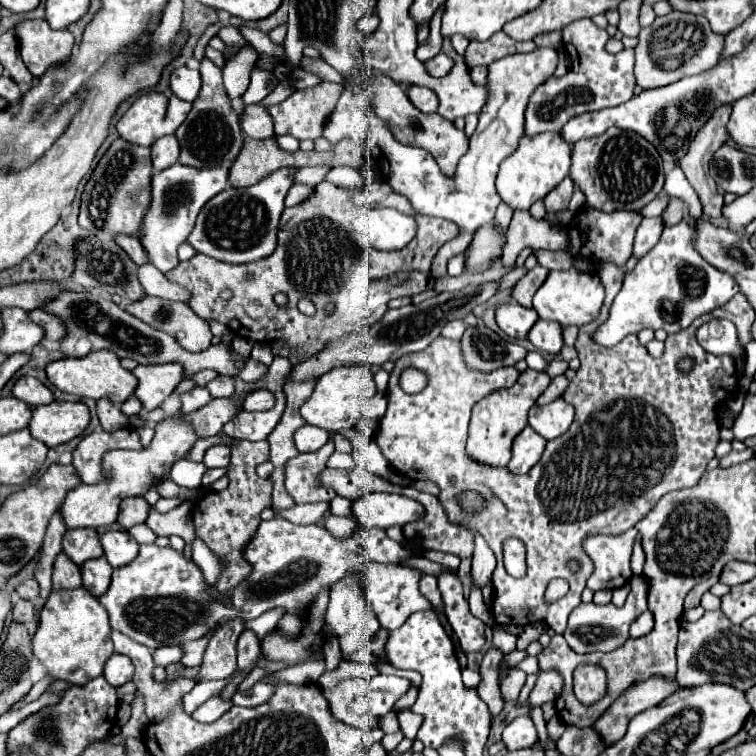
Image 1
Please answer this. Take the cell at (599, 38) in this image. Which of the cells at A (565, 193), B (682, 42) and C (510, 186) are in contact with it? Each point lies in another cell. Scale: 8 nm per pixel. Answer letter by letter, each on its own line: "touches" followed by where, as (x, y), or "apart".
A: apart
B: touches (633, 67)
C: touches (541, 133)

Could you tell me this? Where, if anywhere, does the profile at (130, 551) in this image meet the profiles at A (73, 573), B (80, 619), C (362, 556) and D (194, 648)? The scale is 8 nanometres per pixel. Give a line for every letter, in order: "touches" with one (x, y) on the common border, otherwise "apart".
A: apart
B: apart
C: touches (130, 560)
D: apart

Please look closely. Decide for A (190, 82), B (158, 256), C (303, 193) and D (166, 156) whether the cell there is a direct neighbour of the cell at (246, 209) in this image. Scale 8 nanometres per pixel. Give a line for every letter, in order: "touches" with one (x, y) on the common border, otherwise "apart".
A: apart
B: touches (203, 206)
C: touches (286, 194)
D: apart

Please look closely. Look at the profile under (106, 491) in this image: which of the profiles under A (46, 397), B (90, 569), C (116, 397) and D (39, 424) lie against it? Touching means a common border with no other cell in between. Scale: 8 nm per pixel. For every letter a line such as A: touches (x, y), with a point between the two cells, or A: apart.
A: apart
B: apart
C: apart
D: apart

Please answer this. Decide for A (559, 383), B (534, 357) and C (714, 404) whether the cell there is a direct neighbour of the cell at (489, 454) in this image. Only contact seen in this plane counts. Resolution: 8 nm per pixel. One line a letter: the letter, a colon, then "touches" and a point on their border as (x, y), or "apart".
A: touches (543, 392)
B: touches (536, 370)
C: touches (468, 427)

